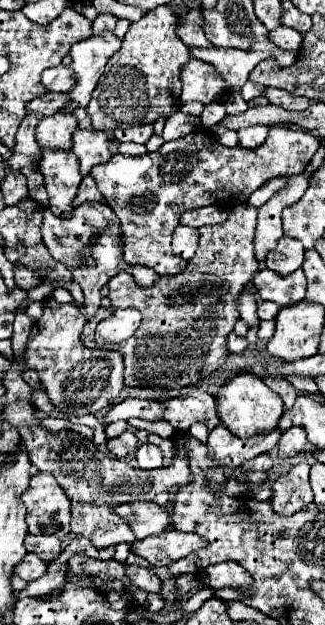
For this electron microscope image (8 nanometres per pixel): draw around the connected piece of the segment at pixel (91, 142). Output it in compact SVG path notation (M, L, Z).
M76 129L72 135L72 141L74 141L72 151L80 161L80 173L82 175L88 175L92 167L106 163L112 157L108 151L108 137L104 131Z

